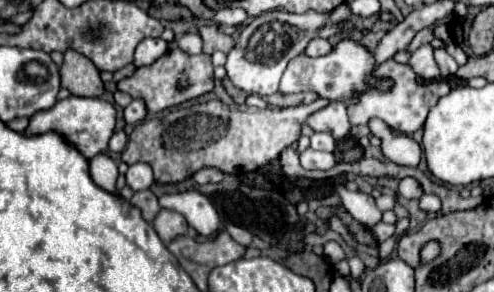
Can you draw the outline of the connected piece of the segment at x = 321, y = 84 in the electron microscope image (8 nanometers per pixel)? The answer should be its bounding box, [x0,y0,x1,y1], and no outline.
[281,37,393,101]

